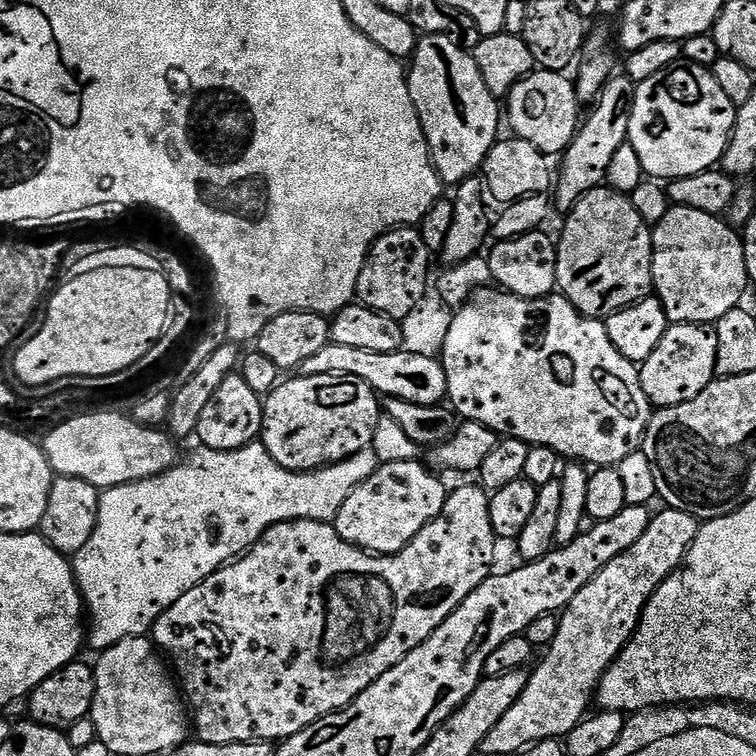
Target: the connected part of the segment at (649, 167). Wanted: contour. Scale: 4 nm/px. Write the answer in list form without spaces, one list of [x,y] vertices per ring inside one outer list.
[[[677,62],[666,66],[666,70],[661,70],[658,74],[654,74],[654,78],[646,78],[646,82],[637,84],[636,96],[632,99],[632,113],[630,114],[630,126],[628,127],[628,143],[632,144],[634,151],[637,152],[639,160],[642,162],[642,170],[644,171],[645,177],[651,178],[656,182],[667,182],[669,180],[677,180],[678,178],[686,178],[690,174],[702,174],[708,168],[717,167],[724,156],[724,151],[730,142],[732,131],[736,125],[736,109],[737,105],[732,104],[730,98],[726,98],[726,93],[718,87],[718,82],[714,82],[712,71],[697,64]]]

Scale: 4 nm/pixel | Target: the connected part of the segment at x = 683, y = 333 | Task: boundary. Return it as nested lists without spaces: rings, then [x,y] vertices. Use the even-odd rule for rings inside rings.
[[[669,324],[654,354],[639,365],[640,385],[648,403],[656,408],[669,408],[690,402],[690,398],[698,398],[698,394],[702,394],[702,390],[706,390],[716,376],[717,358],[718,338],[711,327],[703,324]]]

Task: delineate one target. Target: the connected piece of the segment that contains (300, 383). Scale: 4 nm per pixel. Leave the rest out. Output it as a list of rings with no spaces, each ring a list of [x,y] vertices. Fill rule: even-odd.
[[[293,376],[293,380],[285,379],[263,397],[262,442],[278,466],[291,472],[312,472],[315,468],[325,468],[327,464],[342,462],[350,458],[350,454],[358,454],[358,450],[373,447],[376,427],[382,421],[382,404],[371,386],[353,376]]]

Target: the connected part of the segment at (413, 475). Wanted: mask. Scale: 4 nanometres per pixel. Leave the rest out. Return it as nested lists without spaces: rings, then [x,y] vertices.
[[[392,460],[389,464],[388,461],[381,463],[380,468],[374,470],[374,474],[370,474],[370,478],[366,478],[366,482],[362,482],[362,486],[358,486],[354,490],[354,494],[350,494],[350,498],[346,498],[346,502],[342,502],[342,510],[338,510],[338,514],[334,521],[340,537],[346,542],[350,542],[354,547],[362,549],[363,552],[371,552],[377,556],[392,556],[395,552],[401,552],[403,548],[405,548],[405,546],[407,546],[410,541],[430,523],[431,520],[436,518],[438,514],[442,512],[442,506],[448,497],[449,489],[447,487],[444,488],[443,482],[435,476],[437,473],[433,471],[431,467],[428,468],[423,468],[416,460]]]

